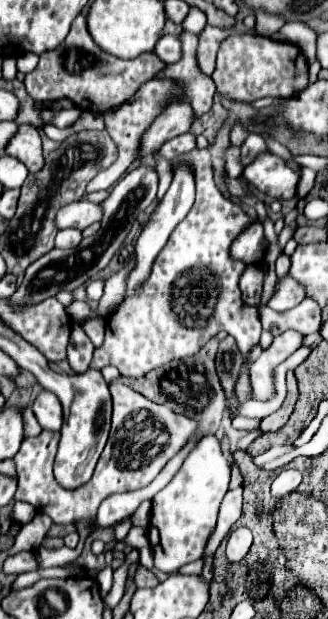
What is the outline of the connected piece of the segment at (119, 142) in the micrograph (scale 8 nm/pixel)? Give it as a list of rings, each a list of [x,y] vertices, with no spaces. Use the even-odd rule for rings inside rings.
[[[148,80],[148,82],[144,82],[144,86],[140,86],[140,90],[136,90],[136,94],[128,102],[124,102],[124,106],[118,106],[116,110],[108,110],[108,114],[102,114],[106,130],[112,136],[112,140],[116,142],[116,146],[118,146],[118,160],[108,170],[102,170],[96,178],[92,178],[92,182],[88,182],[86,192],[108,190],[132,166],[132,162],[140,160],[138,158],[140,134],[164,110],[164,104],[168,102],[168,98],[174,98],[178,92],[180,90],[170,80]]]

